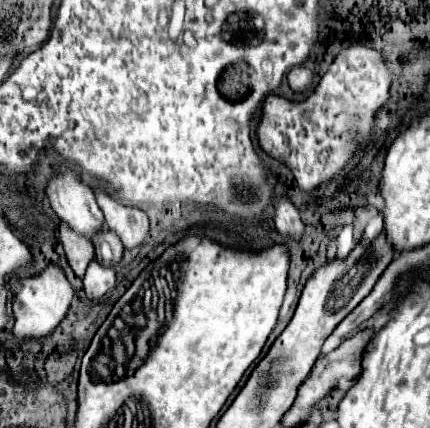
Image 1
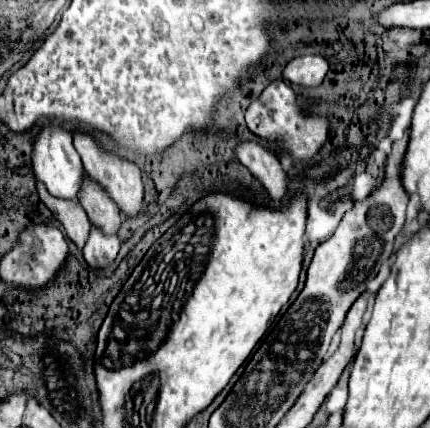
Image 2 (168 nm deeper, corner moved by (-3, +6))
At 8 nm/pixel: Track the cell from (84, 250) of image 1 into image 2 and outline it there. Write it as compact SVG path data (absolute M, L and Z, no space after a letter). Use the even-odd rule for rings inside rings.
M37 182L37 192L41 202L55 214L55 218L63 224L65 234L77 244L77 248L85 246L85 240L89 236L89 228L91 222L87 220L87 214L83 212L81 204L77 200L59 200L55 196L51 196L47 192L47 188L43 188L43 184Z

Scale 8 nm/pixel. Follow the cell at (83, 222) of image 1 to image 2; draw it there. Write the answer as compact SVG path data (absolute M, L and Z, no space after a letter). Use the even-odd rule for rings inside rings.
M45 126L33 140L33 152L31 152L31 162L33 162L33 172L37 180L41 180L49 194L57 198L69 198L77 200L77 192L81 188L83 180L83 164L79 154L75 152L71 132L61 128L61 126Z

